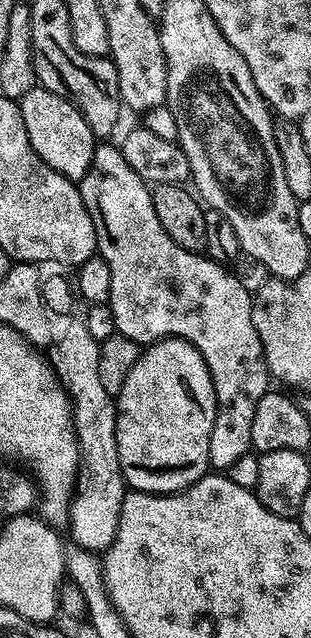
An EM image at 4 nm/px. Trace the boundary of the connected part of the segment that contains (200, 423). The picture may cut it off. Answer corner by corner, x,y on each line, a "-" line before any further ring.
165,337
152,342
130,367
116,402
116,442
125,486
138,493
178,493
209,472
210,431
216,418
216,392
206,359
189,341

